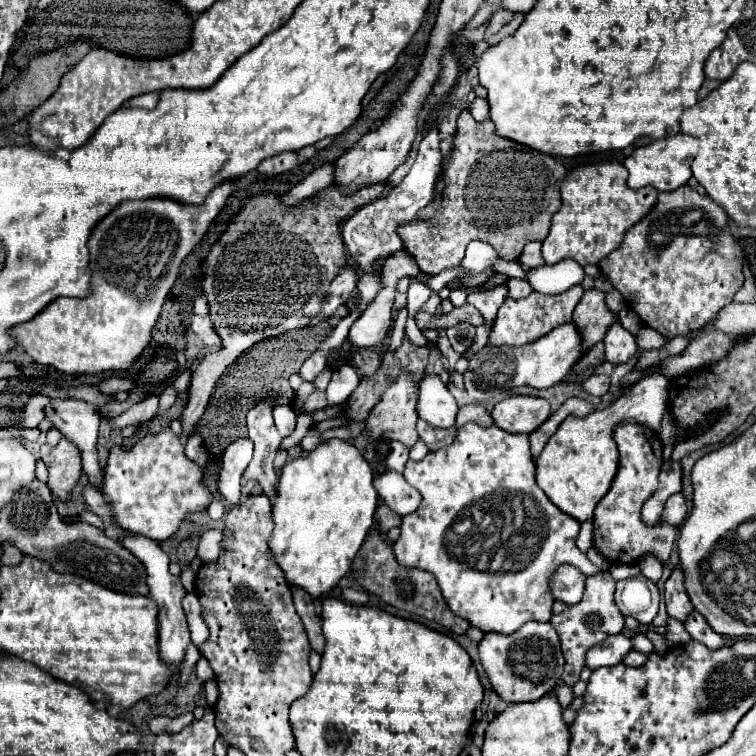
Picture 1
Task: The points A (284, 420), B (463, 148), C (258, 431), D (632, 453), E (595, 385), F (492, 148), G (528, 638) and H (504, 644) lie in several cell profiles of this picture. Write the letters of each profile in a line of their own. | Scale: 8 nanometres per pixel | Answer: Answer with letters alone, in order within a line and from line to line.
A
B F
C
D
E
G H

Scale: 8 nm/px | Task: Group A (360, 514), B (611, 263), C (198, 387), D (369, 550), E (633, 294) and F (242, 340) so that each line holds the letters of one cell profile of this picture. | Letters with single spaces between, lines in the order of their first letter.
A
B E
C F
D

